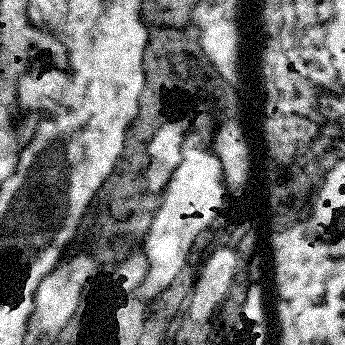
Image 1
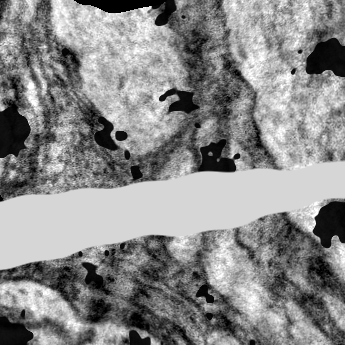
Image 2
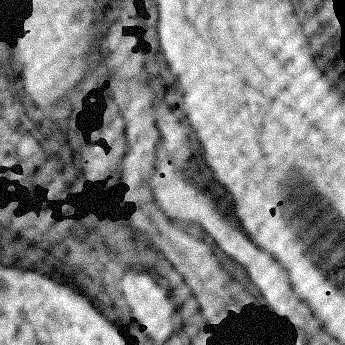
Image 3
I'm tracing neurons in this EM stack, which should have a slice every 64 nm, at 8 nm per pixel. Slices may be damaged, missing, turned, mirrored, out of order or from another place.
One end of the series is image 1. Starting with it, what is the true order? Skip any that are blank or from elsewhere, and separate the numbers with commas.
1, 2, 3

